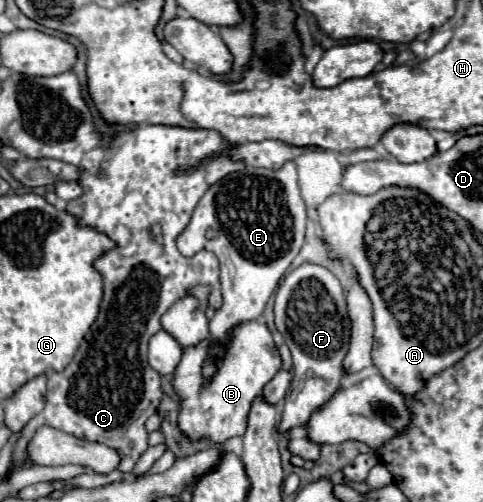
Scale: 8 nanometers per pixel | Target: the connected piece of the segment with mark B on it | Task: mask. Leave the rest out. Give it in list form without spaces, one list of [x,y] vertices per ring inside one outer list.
[[[246,321],[234,327],[224,359],[218,361],[216,375],[210,381],[204,381],[200,375],[200,367],[206,359],[206,343],[208,341],[202,341],[196,347],[184,349],[182,361],[174,373],[174,389],[182,399],[178,423],[180,429],[192,439],[208,437],[221,449],[241,456],[242,435],[248,427],[248,411],[252,407],[252,399],[256,399],[256,395],[262,393],[264,385],[282,369],[282,359],[268,327],[258,321]]]

